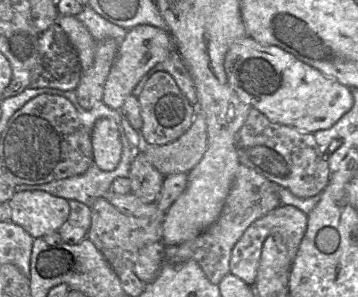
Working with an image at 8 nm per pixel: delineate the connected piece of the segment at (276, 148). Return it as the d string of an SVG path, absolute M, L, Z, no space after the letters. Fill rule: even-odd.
M254 107L250 108L245 123L236 135L235 148L240 164L288 189L299 198L321 194L329 182L331 172L326 155L320 151L314 135L274 123Z

